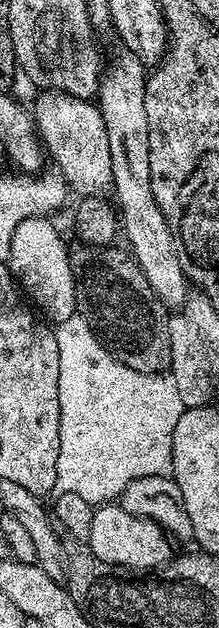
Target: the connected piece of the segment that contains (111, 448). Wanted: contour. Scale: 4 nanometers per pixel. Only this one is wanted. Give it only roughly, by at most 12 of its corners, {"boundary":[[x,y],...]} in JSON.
{"boundary":[[83,316],[55,327],[56,490],[108,504],[172,469],[185,406]]}

